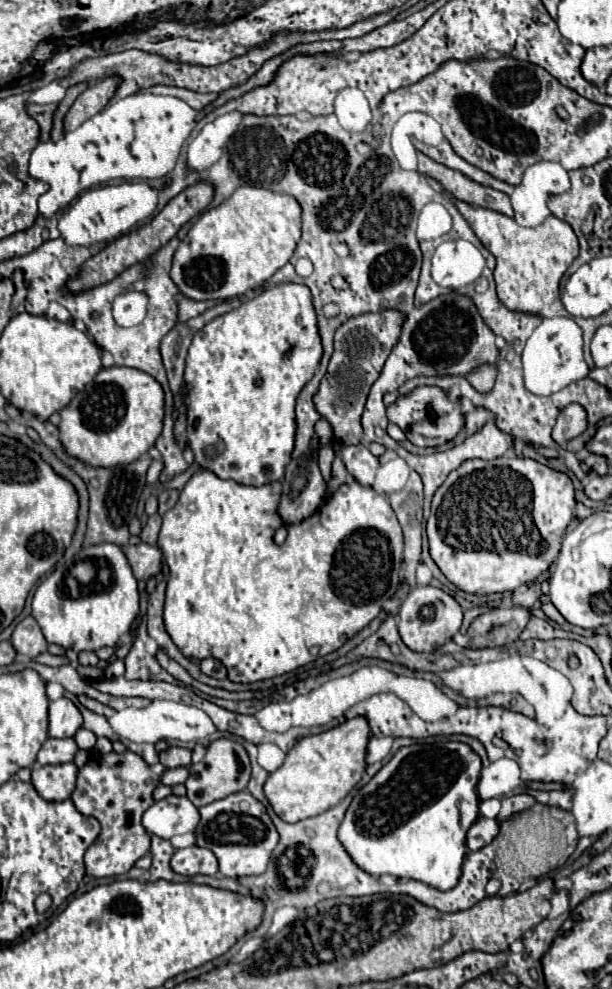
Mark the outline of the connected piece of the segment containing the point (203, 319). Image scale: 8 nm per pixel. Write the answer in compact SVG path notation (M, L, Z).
M237 296L233 300L225 300L217 306L213 306L211 310L203 312L197 318L191 318L187 322L179 322L163 340L161 340L161 356L163 356L163 364L167 370L167 378L169 378L169 386L175 394L175 406L179 408L179 386L183 382L183 372L185 372L185 358L187 358L187 350L191 346L191 340L195 336L197 330L201 330L209 320L213 320L219 314L225 314L237 306L241 306L241 302L247 300L247 296Z

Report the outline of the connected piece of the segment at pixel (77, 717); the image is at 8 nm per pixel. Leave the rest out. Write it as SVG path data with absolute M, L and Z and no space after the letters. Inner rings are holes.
M59 698L49 704L49 736L69 738L83 726L79 708L69 698Z

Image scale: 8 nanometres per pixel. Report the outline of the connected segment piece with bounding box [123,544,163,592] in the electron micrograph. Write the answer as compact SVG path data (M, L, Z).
M149 544L123 546L123 552L129 560L133 576L139 582L139 590L143 592L143 582L147 582L151 576L155 576L161 570L163 552L157 546L149 546Z

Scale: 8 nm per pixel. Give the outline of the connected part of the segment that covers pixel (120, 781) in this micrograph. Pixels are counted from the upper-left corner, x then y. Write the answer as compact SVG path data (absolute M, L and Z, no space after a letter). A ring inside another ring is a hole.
M109 752L95 756L79 770L77 788L71 800L83 816L93 816L101 824L99 838L85 852L87 876L109 878L125 874L149 852L151 836L141 824L141 816L149 806L153 806L153 790L157 786L159 776L153 774L149 764L133 752Z

